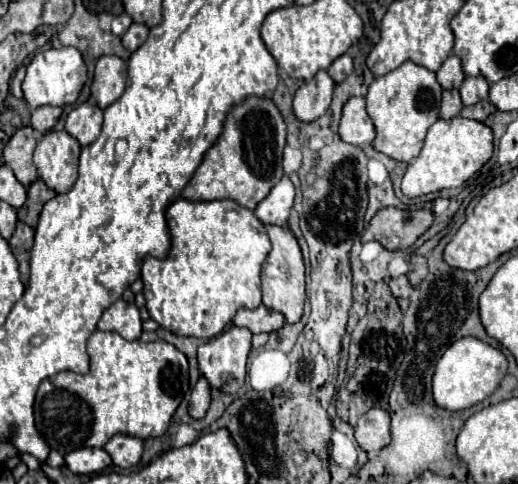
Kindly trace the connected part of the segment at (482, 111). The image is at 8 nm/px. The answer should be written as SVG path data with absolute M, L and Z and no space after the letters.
M484 99L484 101L480 101L480 103L476 103L476 105L470 105L470 107L464 107L462 109L462 117L468 117L468 119L480 119L480 121L484 121L488 115L492 113L492 103L488 101L488 99Z

